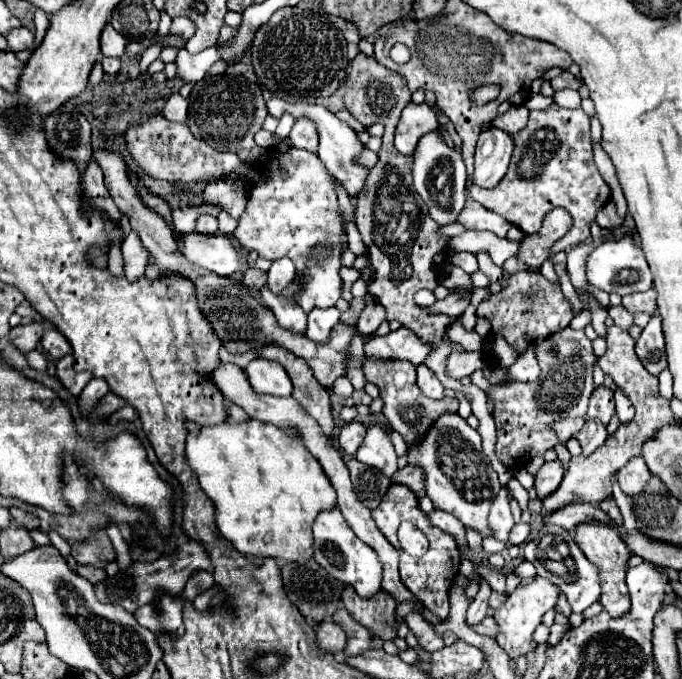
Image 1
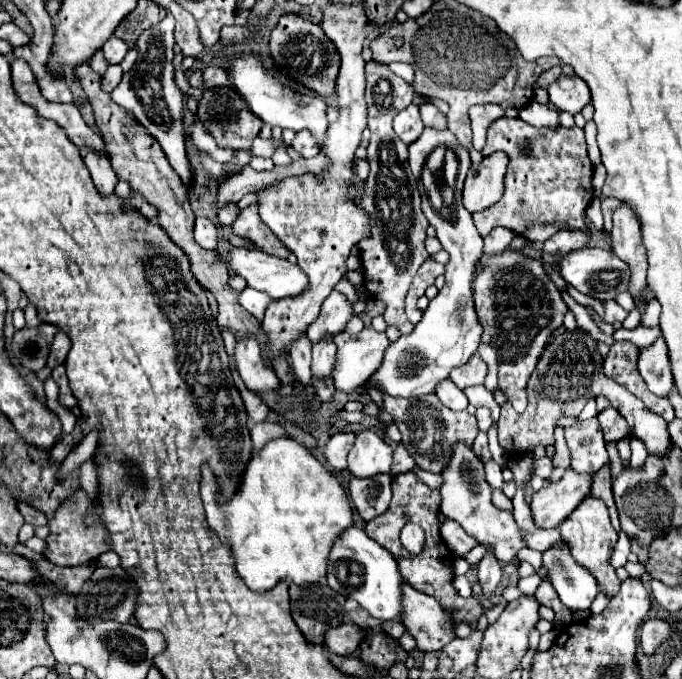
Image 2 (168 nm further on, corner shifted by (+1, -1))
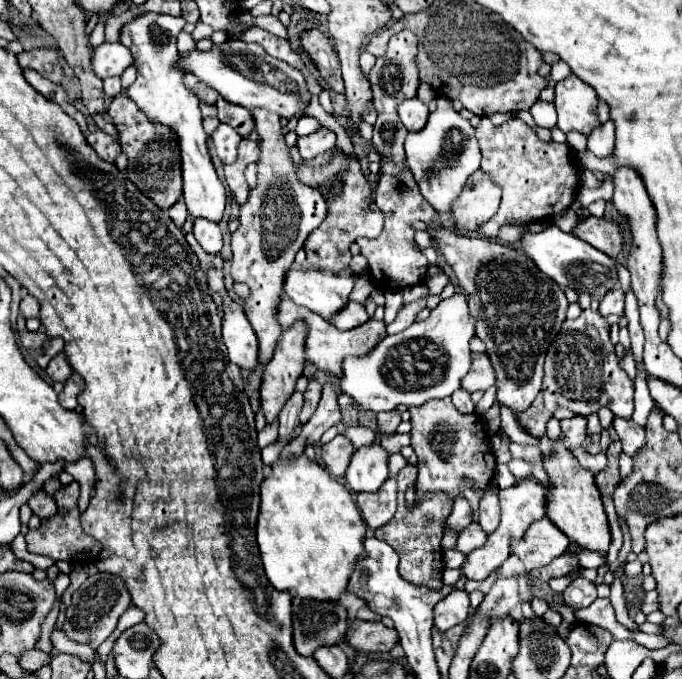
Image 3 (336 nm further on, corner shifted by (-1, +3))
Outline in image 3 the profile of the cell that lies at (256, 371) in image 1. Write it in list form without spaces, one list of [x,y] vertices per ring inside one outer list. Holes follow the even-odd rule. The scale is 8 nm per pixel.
[[[232,303],[222,309],[222,341],[228,349],[228,357],[242,369],[254,369],[258,365],[258,341],[254,337],[254,329],[246,321],[242,307]]]

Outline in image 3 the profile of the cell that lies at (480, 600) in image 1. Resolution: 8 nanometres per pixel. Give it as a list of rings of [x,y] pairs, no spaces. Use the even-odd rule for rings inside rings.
[[[492,487],[484,493],[482,501],[480,501],[480,519],[478,523],[482,525],[482,529],[490,535],[500,521],[500,505],[498,505],[498,489]]]

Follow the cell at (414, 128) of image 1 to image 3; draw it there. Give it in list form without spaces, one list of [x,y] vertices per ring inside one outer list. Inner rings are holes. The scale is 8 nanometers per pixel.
[[[406,99],[398,105],[398,115],[408,131],[420,131],[428,121],[428,105],[420,99]]]

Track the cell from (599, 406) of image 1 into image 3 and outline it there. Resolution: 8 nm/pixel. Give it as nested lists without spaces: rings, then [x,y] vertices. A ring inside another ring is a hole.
[[[616,417],[616,419],[614,419],[614,431],[616,431],[616,435],[618,435],[620,441],[622,441],[624,453],[630,455],[630,457],[632,457],[634,453],[638,453],[638,451],[644,447],[644,443],[646,443],[646,433],[644,433],[644,429],[642,429],[638,423],[634,423],[632,419],[628,421],[628,419]]]

